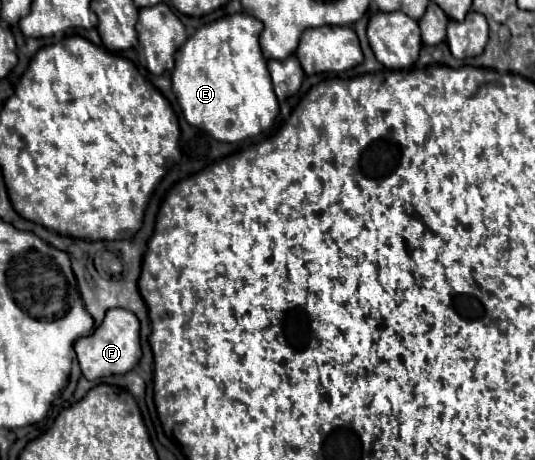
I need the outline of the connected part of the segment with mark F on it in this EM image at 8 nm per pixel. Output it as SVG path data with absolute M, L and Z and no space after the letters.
M109 309L103 323L95 329L91 337L81 337L75 343L77 361L85 379L101 379L109 375L125 375L129 373L141 359L141 343L139 343L139 319L127 309Z

